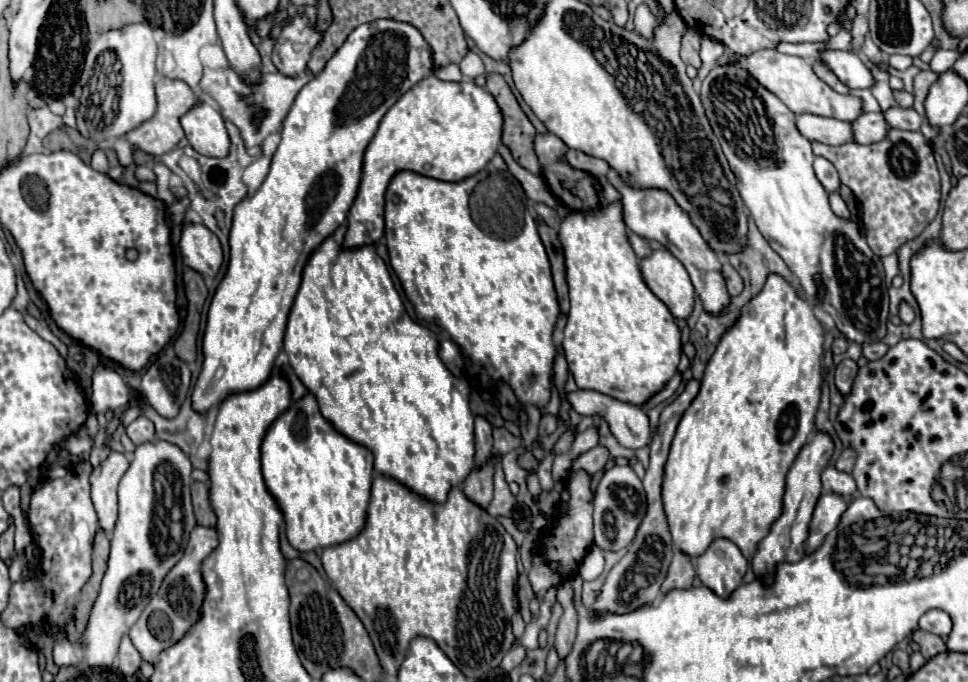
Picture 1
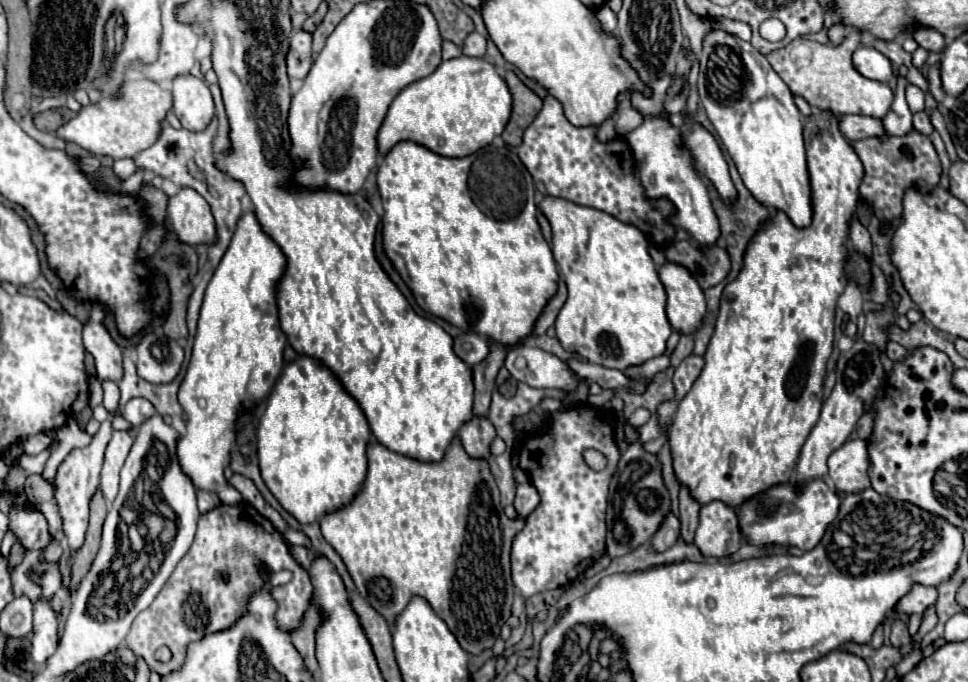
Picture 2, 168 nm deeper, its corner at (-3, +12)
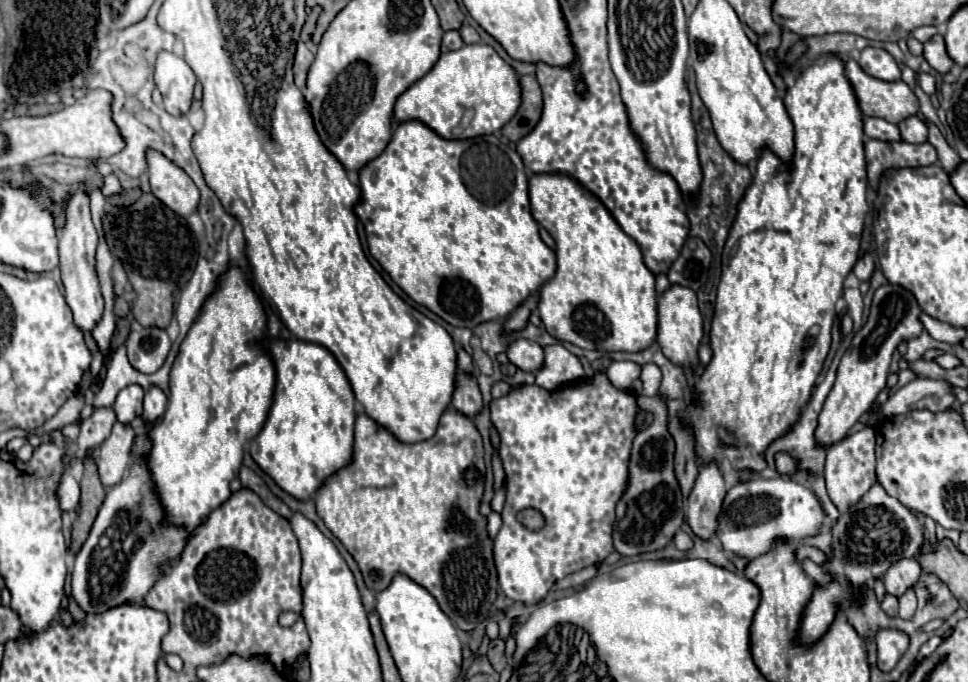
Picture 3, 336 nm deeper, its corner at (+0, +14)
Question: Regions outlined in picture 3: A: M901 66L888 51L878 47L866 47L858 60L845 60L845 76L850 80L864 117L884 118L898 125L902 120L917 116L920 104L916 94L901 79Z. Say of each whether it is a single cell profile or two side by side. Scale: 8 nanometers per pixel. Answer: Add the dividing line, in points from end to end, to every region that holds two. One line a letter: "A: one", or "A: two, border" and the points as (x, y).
A: two, border (857, 61), (867, 73), (874, 77), (885, 81), (900, 79)

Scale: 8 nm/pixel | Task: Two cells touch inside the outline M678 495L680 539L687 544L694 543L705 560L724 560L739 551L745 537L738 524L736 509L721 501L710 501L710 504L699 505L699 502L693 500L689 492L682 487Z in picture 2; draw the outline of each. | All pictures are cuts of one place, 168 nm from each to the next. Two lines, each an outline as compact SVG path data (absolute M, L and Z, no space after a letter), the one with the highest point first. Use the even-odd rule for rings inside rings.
M685 488L679 491L679 521L680 521L680 539L685 543L694 543L694 532L697 531L698 517L700 517L701 505L693 500Z
M721 501L701 505L694 544L705 560L724 560L739 551L744 534L738 524L737 510Z

